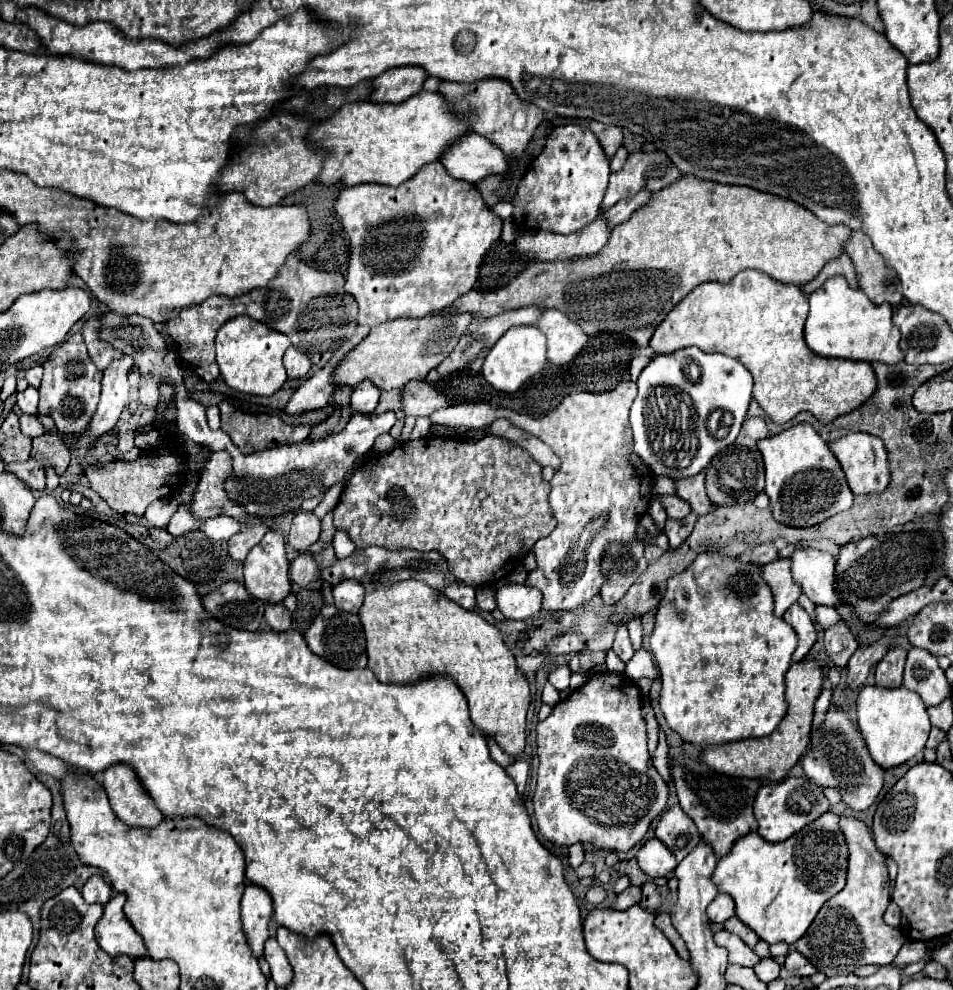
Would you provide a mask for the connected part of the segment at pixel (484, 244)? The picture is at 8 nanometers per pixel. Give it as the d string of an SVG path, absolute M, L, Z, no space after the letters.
M442 162L428 164L418 176L400 186L358 184L344 188L334 204L342 220L342 228L350 236L350 264L346 274L346 292L350 292L358 306L360 326L378 326L398 316L426 316L432 310L450 306L456 298L470 292L478 280L480 264L490 246L500 238L502 218L498 218L482 200L474 184L448 176Z

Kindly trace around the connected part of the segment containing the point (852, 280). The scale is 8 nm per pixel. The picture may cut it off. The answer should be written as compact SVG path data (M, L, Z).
M842 254L840 258L830 260L830 262L820 270L820 274L818 274L812 282L808 282L802 290L804 290L806 294L810 294L810 292L814 292L816 288L820 288L826 280L830 280L830 278L834 278L834 276L844 276L852 288L858 288L858 276L856 276L856 272L854 272L854 264L852 264L850 256Z

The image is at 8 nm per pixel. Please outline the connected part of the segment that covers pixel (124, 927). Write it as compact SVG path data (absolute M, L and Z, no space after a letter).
M116 892L110 902L104 906L104 914L100 922L96 924L96 940L104 952L110 956L126 954L130 958L146 956L144 942L130 926L128 918L122 912L122 906L126 902L126 894Z

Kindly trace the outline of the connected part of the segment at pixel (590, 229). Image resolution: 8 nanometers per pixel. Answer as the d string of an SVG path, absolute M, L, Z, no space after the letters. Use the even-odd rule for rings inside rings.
M598 216L592 224L568 236L542 232L542 230L536 234L520 234L516 238L516 248L524 256L532 260L540 260L540 262L592 256L608 242L610 232L612 228L608 220L604 216Z

